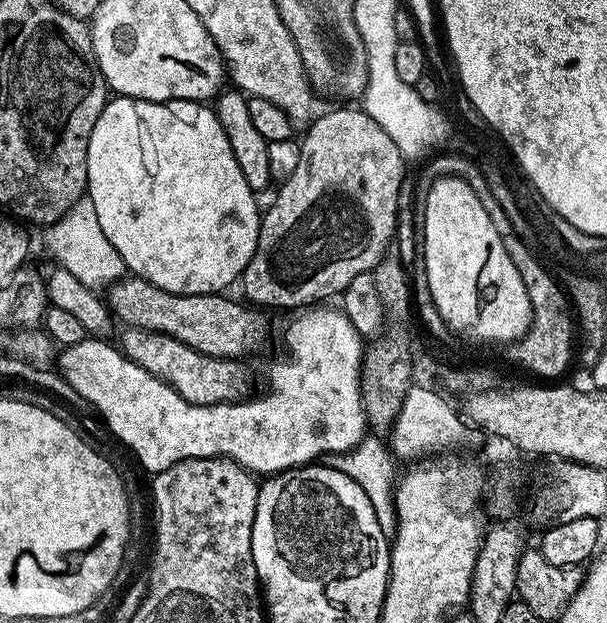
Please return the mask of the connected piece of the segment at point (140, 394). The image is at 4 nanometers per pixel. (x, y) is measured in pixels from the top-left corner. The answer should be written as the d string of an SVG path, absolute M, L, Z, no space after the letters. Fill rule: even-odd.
M317 304L314 306L301 309L299 312L293 313L291 315L291 318L293 317L292 323L290 323L289 326L286 327L284 330L284 346L286 349L288 349L289 358L280 358L277 360L276 363L273 364L272 367L269 368L268 391L266 391L265 394L258 395L257 398L249 397L247 400L237 400L235 402L216 403L213 406L195 406L194 404L188 403L186 400L184 400L182 396L180 396L178 392L176 392L170 384L164 382L162 379L155 378L155 376L151 375L150 372L146 372L144 368L140 367L138 363L134 363L130 361L130 359L125 358L124 355L120 353L119 349L117 349L117 347L113 345L113 343L111 346L110 343L104 342L108 340L105 340L103 337L100 337L100 336L86 336L78 344L74 344L73 346L63 347L63 349L61 349L58 354L58 362L60 358L60 366L58 365L58 370L59 370L59 373L63 374L65 380L68 381L68 383L70 384L70 388L72 389L73 395L75 395L77 399L85 398L85 400L88 401L89 404L92 405L93 408L96 409L97 412L100 413L102 417L104 417L104 422L106 425L109 426L110 429L112 429L113 436L116 437L117 440L120 441L122 445L129 446L129 448L132 449L134 453L136 453L137 460L140 461L141 464L144 465L145 468L149 470L150 472L149 475L155 476L157 474L161 474L161 472L163 472L166 468L170 468L174 464L178 464L179 462L181 462L182 460L186 460L187 458L229 458L231 462L238 463L239 466L243 466L245 470L251 472L253 475L256 475L256 476L271 476L273 474L283 474L284 471L294 470L296 469L297 466L306 466L306 465L315 463L317 459L319 459L319 458L316 458L319 456L319 454L329 454L329 456L345 454L346 451L353 450L354 447L358 445L359 442L362 441L364 437L366 437L366 417L364 414L364 396L361 393L361 388L360 388L360 377L362 375L362 367L364 365L364 352L366 349L366 342L365 342L365 339L361 338L360 333L358 333L357 330L354 328L354 324L350 324L350 320L348 319L347 316L344 315L343 309L336 308L336 310L331 310L331 308L328 306L331 306L331 305Z

